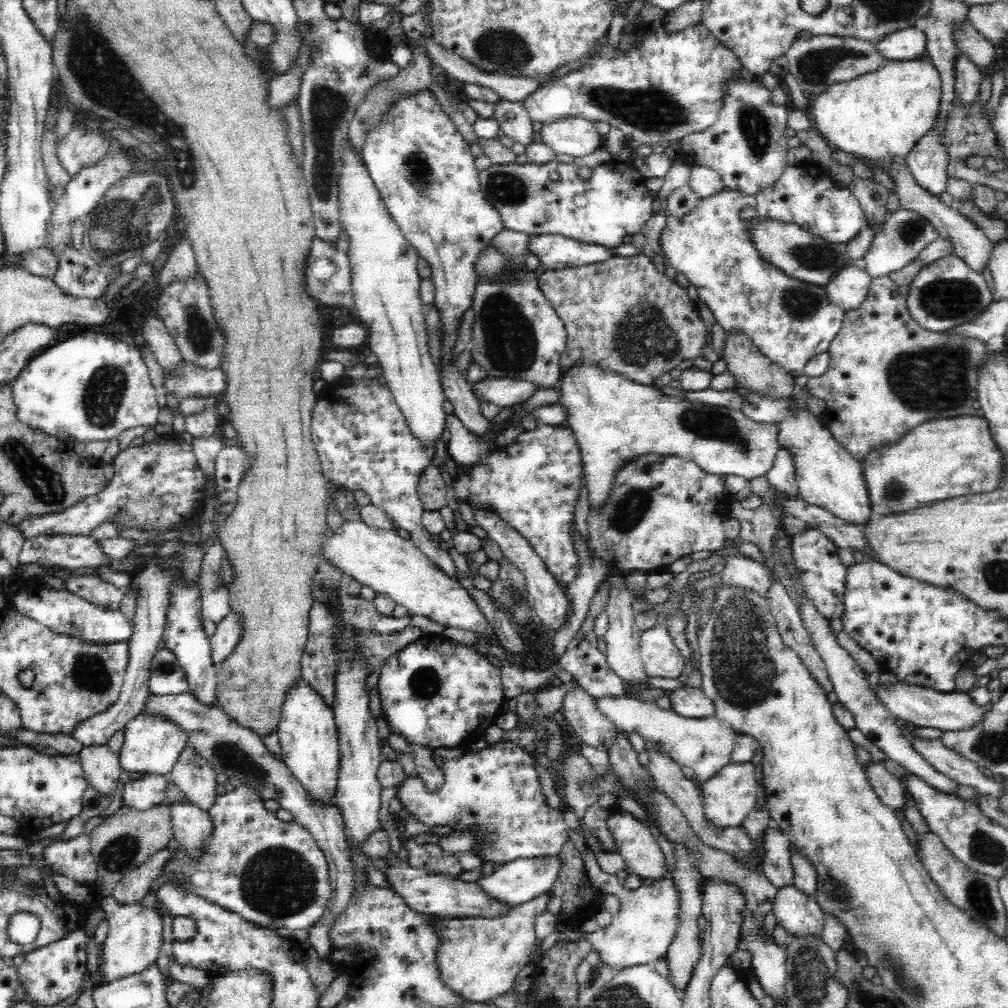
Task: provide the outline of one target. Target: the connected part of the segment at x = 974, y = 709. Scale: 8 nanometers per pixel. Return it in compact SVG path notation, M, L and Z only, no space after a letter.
M900 681L890 688L876 688L875 696L883 702L890 714L898 716L900 723L912 722L916 727L936 728L942 732L968 730L979 725L994 702L978 706L967 692L941 693L918 685L906 685Z

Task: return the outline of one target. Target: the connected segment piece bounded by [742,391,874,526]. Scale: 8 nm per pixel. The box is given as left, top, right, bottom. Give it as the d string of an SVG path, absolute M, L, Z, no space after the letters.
M755 391L745 392L742 412L754 422L766 422L770 425L776 425L779 428L779 445L781 448L788 449L794 457L795 479L798 485L797 496L810 504L832 513L832 515L838 518L844 519L844 522L852 525L866 526L867 522L874 518L861 462L855 459L833 437L829 429L824 428L810 412L807 410L802 411L801 408L794 408L792 399L790 398L772 399L766 395L757 395Z

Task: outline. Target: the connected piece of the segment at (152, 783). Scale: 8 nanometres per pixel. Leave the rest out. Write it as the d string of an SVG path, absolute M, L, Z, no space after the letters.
M144 774L140 780L131 780L121 792L122 807L133 810L149 810L166 803L165 791L167 786L166 776Z

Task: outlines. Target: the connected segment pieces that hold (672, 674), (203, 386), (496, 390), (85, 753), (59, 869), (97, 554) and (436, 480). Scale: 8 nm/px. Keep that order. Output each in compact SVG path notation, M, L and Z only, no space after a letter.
M662 623L641 634L639 651L647 676L678 678L684 670L685 658L678 653L673 638Z
M182 360L176 368L163 370L162 386L158 389L162 393L172 393L177 401L188 400L188 398L215 398L224 390L224 372L217 369L204 369L194 366L191 362Z
M488 375L484 380L472 384L470 389L477 400L482 399L502 409L525 402L534 394L536 387L528 381L501 379Z
M107 745L86 746L78 754L88 785L104 796L114 793L122 771L119 756Z
M90 831L82 832L69 841L60 839L43 851L43 858L50 870L68 877L79 885L97 880L97 862L91 853Z
M40 535L26 538L18 562L23 564L51 564L60 568L99 568L112 562L104 557L92 537L80 535Z
M431 464L420 475L417 491L426 511L439 511L446 506L448 492L446 480L440 475L436 464Z

